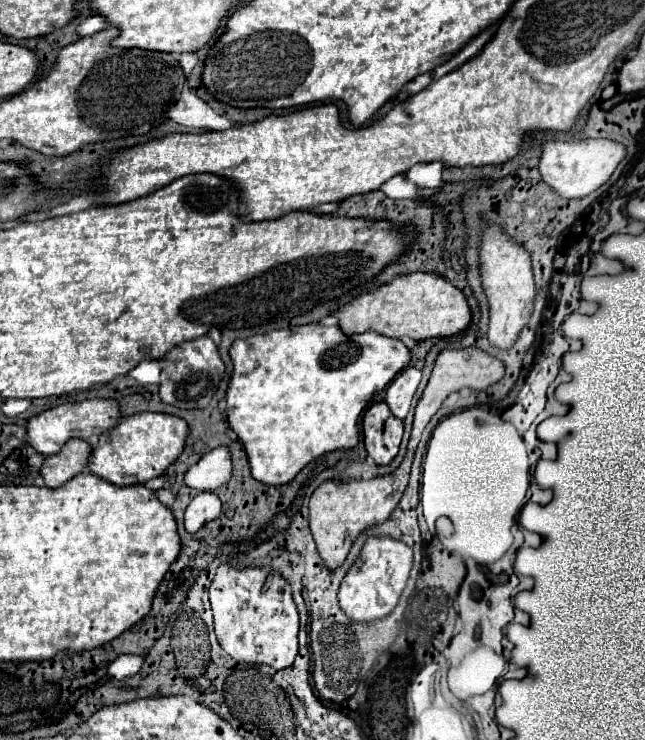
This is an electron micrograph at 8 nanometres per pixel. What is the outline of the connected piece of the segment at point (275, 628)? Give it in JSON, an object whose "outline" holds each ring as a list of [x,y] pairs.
{"outline":[[[220,564],[210,586],[210,602],[216,638],[234,660],[268,664],[276,670],[294,662],[298,654],[298,610],[292,600],[292,588],[280,572],[270,566],[234,568]]]}

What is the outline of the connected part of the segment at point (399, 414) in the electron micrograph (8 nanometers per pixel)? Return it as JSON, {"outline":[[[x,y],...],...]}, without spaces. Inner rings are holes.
{"outline":[[[408,366],[386,388],[386,398],[384,400],[386,400],[388,408],[392,410],[392,414],[396,418],[400,418],[400,420],[406,418],[406,414],[410,410],[410,404],[412,404],[412,398],[414,398],[414,392],[420,384],[420,376],[422,374],[420,374],[418,368]]]}

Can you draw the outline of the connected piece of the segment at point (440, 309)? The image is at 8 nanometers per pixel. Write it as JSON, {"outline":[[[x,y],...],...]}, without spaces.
{"outline":[[[430,272],[402,274],[388,284],[354,296],[346,306],[340,306],[336,312],[332,312],[332,316],[338,320],[340,330],[348,336],[376,330],[388,338],[410,336],[416,342],[452,336],[470,324],[470,308],[464,294],[442,276]]]}

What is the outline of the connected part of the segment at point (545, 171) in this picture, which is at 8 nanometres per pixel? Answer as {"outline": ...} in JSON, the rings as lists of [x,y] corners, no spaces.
{"outline":[[[574,140],[574,142],[546,142],[542,146],[538,172],[542,180],[556,190],[562,198],[582,198],[598,190],[610,174],[616,170],[620,160],[626,156],[626,148],[614,140]]]}

